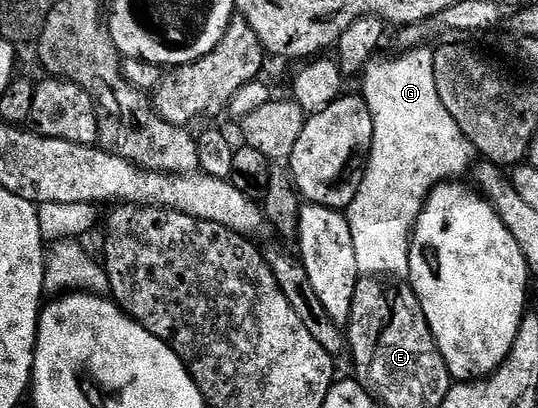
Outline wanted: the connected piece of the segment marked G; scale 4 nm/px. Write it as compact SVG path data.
M421 45L405 50L397 59L388 59L378 64L376 84L372 87L370 99L372 115L376 118L372 154L368 156L364 173L355 188L352 208L347 208L346 214L352 227L361 276L385 277L400 275L412 267L412 237L428 196L440 184L459 180L460 174L464 170L465 174L473 166L474 148L444 96L440 94L436 57L431 46Z

